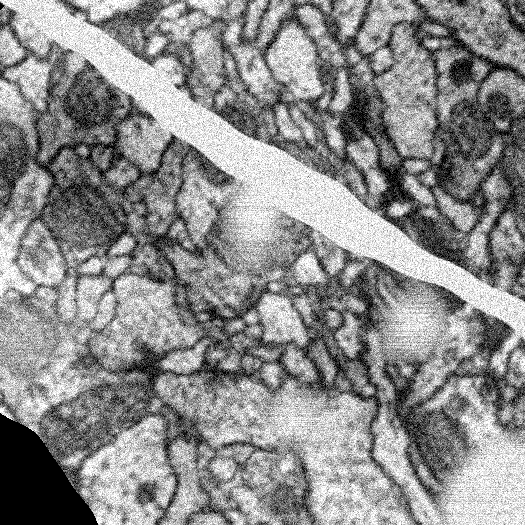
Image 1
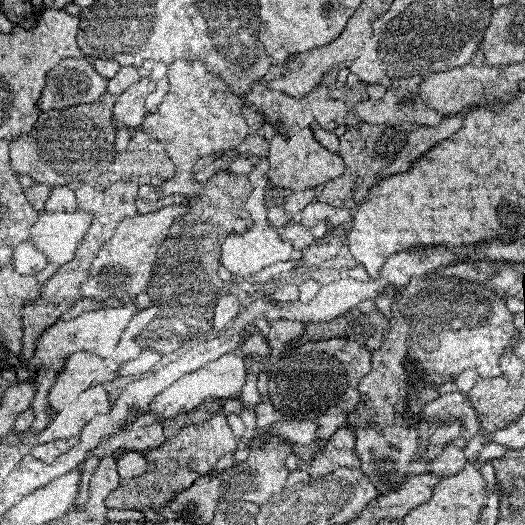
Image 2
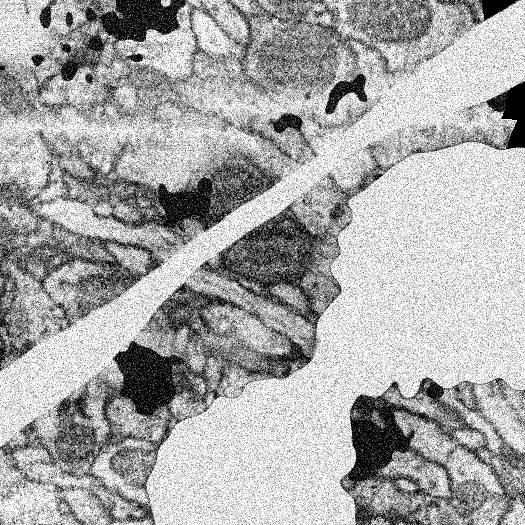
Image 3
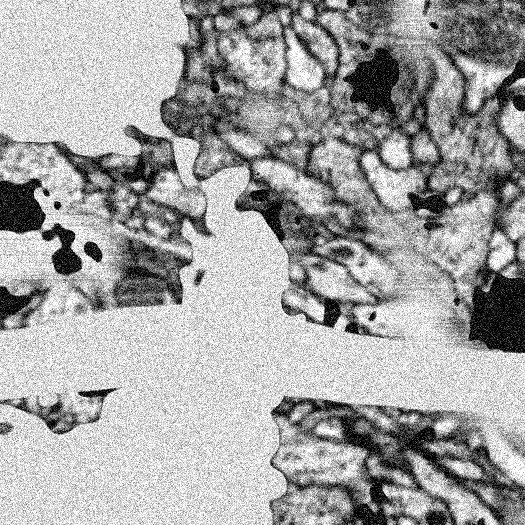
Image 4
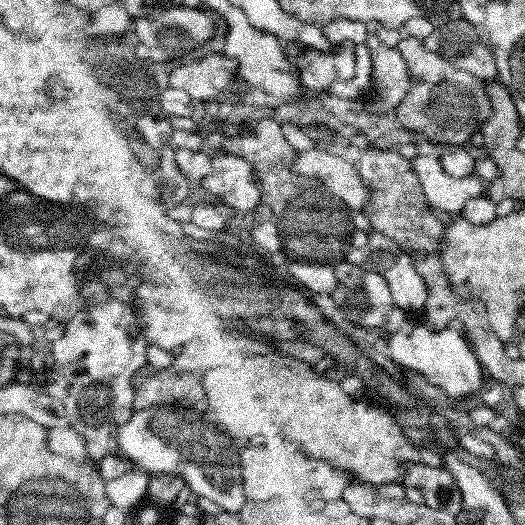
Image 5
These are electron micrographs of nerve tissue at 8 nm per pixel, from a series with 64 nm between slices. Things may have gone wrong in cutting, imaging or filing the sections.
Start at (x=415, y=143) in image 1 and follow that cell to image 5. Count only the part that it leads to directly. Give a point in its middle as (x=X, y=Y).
(x=357, y=436)

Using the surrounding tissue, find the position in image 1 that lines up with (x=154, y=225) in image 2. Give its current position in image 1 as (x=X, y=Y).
(x=201, y=224)

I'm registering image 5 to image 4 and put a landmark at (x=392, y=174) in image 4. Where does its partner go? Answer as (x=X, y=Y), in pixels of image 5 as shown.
(x=447, y=180)

